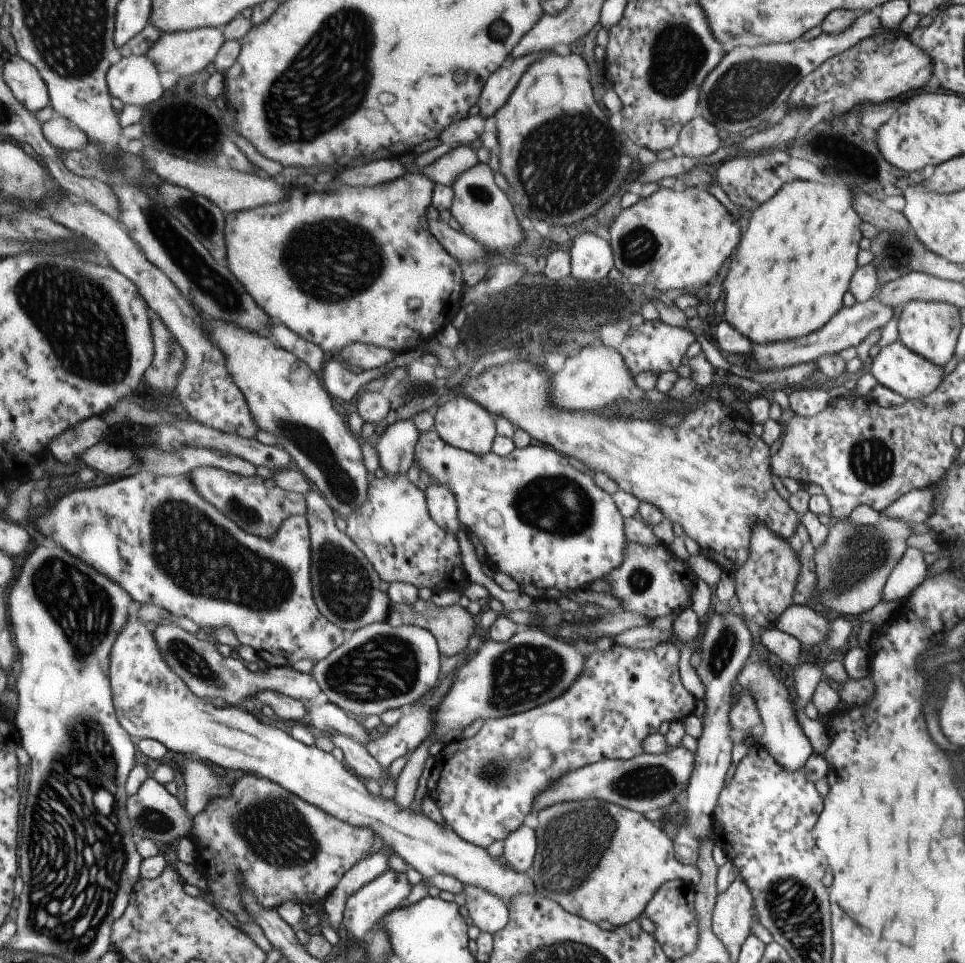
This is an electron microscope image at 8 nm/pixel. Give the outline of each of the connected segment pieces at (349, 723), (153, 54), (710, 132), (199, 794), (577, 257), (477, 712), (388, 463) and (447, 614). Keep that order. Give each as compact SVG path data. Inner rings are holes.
M332 703L327 704L306 704L308 710L307 723L319 734L331 734L340 732L354 738L360 744L368 744L372 740L372 734L368 731L358 718L351 716L345 710Z
M223 27L199 28L198 30L189 30L179 33L161 33L158 42L146 52L146 58L150 58L156 68L158 74L168 73L174 74L179 78L186 78L198 72L201 72L216 58L217 52L222 48L227 40L224 38Z
M694 117L683 126L678 137L678 146L688 158L705 158L720 148L718 129L704 118Z
M186 758L181 763L180 771L184 776L186 788L186 804L184 810L190 818L204 810L204 806L212 798L228 798L232 794L232 782L224 782L218 774L215 774L202 762L194 758Z
M581 233L572 240L570 264L576 280L600 281L614 267L614 252L610 243L595 233Z
M518 625L512 638L503 643L497 643L492 638L484 640L483 646L470 660L462 660L456 666L454 682L436 708L432 734L410 754L396 780L394 802L400 808L412 806L419 778L429 757L429 747L434 742L447 745L452 740L462 739L463 731L479 718L485 721L504 718L552 702L580 678L584 662L586 657L567 640L544 633L536 626Z
M412 418L398 420L384 430L374 449L379 457L379 466L386 476L408 473L414 461L414 446L420 434Z
M416 599L414 604L393 604L390 605L388 618L386 620L391 626L397 627L402 624L420 626L431 632L437 640L440 654L443 656L456 656L468 646L468 640L475 633L474 618L466 608L460 604L439 607L431 600Z

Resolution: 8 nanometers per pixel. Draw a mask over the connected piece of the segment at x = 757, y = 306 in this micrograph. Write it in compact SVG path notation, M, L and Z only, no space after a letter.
M820 170L824 181L814 181L806 179L796 179L788 184L784 184L770 200L760 204L752 216L748 219L748 229L742 235L738 250L730 262L730 268L726 272L726 278L722 282L721 290L724 290L724 318L725 321L738 330L742 336L746 336L750 342L756 344L772 344L772 342L782 342L787 340L796 340L820 330L828 320L830 320L842 307L842 298L849 290L850 279L857 269L857 258L860 254L860 239L863 237L860 229L862 218L858 218L856 210L852 206L852 192L848 188L848 178L840 176L836 170Z

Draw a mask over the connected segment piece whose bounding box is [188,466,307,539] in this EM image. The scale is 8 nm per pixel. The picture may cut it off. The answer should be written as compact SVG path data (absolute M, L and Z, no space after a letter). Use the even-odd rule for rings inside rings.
M198 466L192 472L188 472L188 476L192 486L204 500L220 508L222 514L226 514L242 530L260 538L272 538L286 518L292 515L304 515L307 511L305 495L292 491L286 492L278 486L266 488L264 479L257 474L243 477L216 467Z

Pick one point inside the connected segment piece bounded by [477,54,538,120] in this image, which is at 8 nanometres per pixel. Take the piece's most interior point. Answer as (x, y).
(497, 90)

